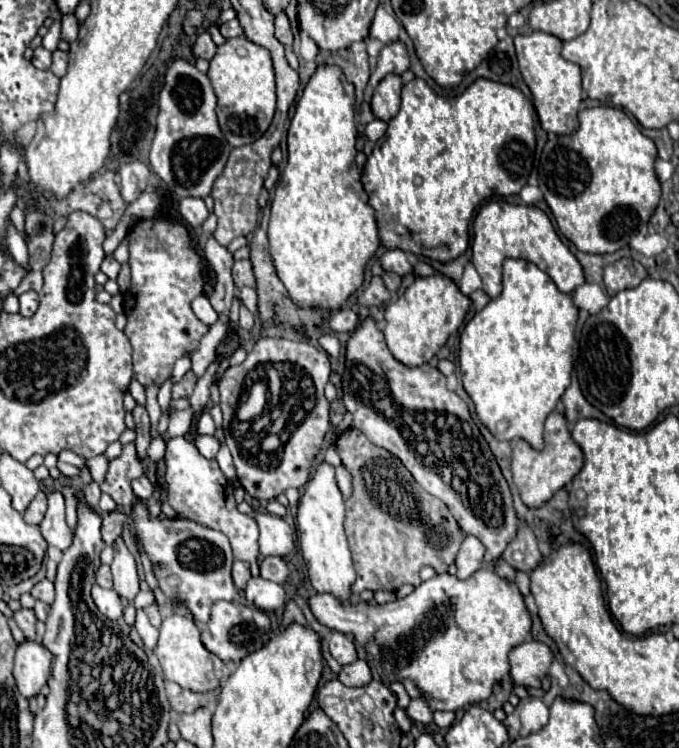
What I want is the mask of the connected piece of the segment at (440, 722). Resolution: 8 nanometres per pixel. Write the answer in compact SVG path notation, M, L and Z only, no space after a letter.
M434 711L434 723L440 727L440 729L448 729L454 721L454 713L452 711Z

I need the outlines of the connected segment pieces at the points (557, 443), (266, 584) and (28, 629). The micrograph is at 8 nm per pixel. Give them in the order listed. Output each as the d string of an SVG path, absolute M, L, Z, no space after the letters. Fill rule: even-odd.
M552 411L546 419L546 429L544 429L544 449L542 451L534 451L530 447L530 443L526 443L524 439L514 439L512 441L512 475L514 475L514 483L520 491L522 501L528 507L540 507L542 503L546 503L558 489L562 489L564 485L568 485L574 475L582 469L584 457L582 457L582 449L578 447L578 443L572 439L570 431L568 431L568 421L562 413Z
M252 577L244 591L246 601L266 613L280 609L286 603L286 593L278 583L272 583L262 577Z
M20 609L18 613L14 613L14 621L18 623L26 639L36 641L36 615L32 609Z

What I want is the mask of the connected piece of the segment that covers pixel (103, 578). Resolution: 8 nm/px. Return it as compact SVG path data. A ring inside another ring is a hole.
M100 565L100 569L96 571L96 583L104 589L112 589L112 573L108 565Z

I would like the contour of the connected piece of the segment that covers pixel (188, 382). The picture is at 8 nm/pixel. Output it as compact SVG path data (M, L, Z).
M188 371L178 383L172 385L172 399L190 397L192 391L194 391L194 387L196 387L196 381L198 381L198 377L196 377L192 371Z

